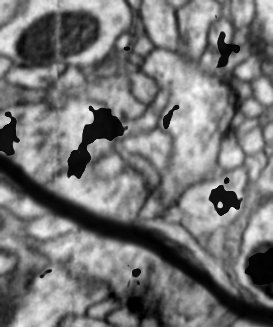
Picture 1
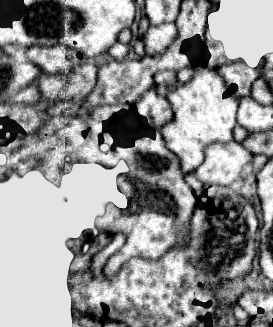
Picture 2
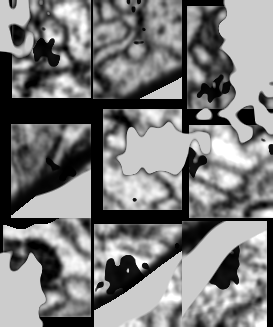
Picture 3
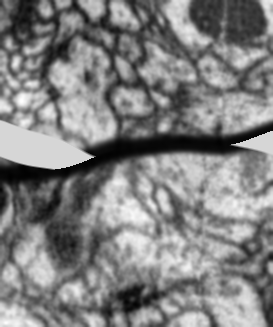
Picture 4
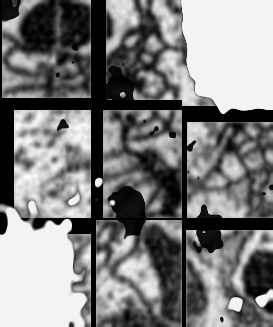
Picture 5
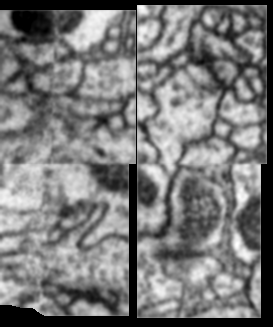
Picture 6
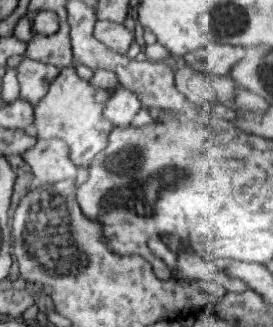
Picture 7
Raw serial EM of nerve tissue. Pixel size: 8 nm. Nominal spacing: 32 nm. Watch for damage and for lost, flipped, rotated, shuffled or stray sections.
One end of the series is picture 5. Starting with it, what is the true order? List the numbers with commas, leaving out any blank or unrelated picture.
5, 1, 3, 4, 6, 2, 7

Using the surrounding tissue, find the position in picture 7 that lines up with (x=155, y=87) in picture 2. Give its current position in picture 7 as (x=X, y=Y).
(x=117, y=87)

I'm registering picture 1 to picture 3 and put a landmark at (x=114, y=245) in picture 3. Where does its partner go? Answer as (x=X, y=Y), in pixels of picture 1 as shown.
(x=47, y=117)

